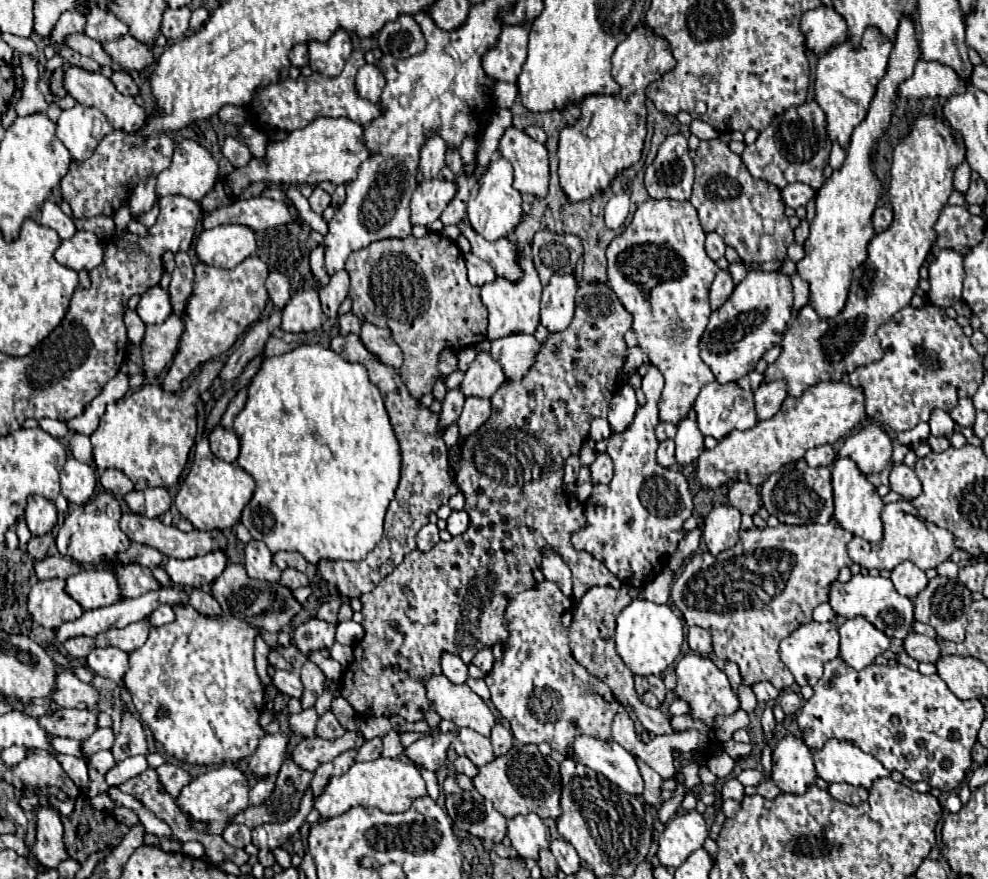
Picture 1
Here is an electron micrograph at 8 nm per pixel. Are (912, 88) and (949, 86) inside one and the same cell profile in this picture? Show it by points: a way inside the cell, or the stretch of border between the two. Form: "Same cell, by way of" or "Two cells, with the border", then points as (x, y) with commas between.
Same cell, by way of (926, 80)

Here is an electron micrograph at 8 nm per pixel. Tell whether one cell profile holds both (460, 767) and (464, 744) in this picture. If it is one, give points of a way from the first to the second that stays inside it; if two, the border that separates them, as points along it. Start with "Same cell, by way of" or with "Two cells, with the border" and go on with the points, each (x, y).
Two cells, with the border (455, 756), (468, 757), (478, 768)

